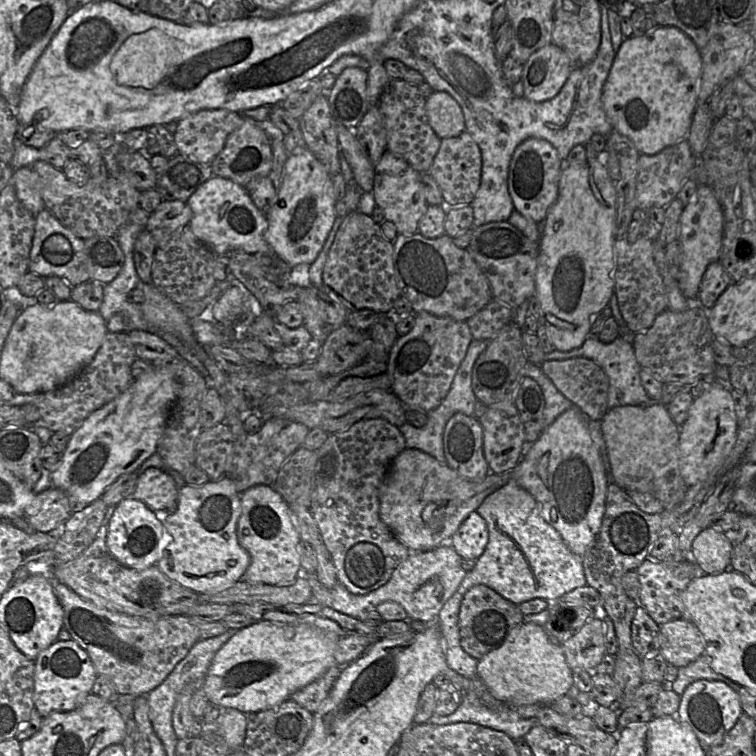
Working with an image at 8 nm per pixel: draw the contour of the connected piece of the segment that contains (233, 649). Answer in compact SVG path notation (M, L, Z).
M253 621L249 626L235 631L215 654L205 675L203 690L210 704L222 708L235 708L245 714L270 709L338 665L334 651L339 638L334 633L309 624Z

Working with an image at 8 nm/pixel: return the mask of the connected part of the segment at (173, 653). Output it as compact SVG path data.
M51 576L63 611L63 628L84 649L98 675L105 676L120 695L147 695L175 668L199 640L199 621L187 615L136 617L105 608L81 598Z

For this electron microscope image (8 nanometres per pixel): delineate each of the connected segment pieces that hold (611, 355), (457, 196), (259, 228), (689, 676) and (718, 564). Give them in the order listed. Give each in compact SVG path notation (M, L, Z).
M589 335L584 343L571 351L561 352L554 350L545 353L545 360L566 360L569 358L584 357L593 360L606 373L609 379L607 407L608 410L617 406L652 404L652 401L643 388L639 376L641 366L637 362L630 340L619 335L610 343L601 342L596 335Z
M464 131L461 134L441 139L428 174L439 185L446 207L470 205L480 187L482 173L482 155L472 136Z
M213 175L186 203L192 210L189 224L193 233L216 255L228 255L234 250L254 255L276 254L264 238L268 227L266 214L257 208L245 187L231 179Z
M704 654L687 666L678 668L678 675L675 681L671 684L671 690L681 696L688 685L700 679L721 681L737 693L741 687L725 676L716 673L709 665L708 656Z
M706 527L693 540L691 554L704 572L713 575L731 569L732 548L732 537L728 532Z

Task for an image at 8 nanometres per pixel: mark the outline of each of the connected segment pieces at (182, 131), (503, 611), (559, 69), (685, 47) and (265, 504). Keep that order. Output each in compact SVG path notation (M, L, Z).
M227 109L200 110L178 121L173 134L177 150L197 162L211 164L228 136L242 123L241 113Z
M475 585L464 595L459 611L460 644L464 651L479 660L500 647L509 634L525 621L518 605L486 585Z
M550 43L530 55L523 67L521 80L524 98L542 102L555 97L572 71L568 54Z
M657 26L639 37L624 39L602 90L602 104L612 127L632 141L640 154L655 155L687 139L698 105L702 55L694 41L674 26Z
M256 485L240 493L242 512L237 523L239 544L250 555L244 581L274 586L292 583L301 573L300 536L294 528L289 506L272 485Z

